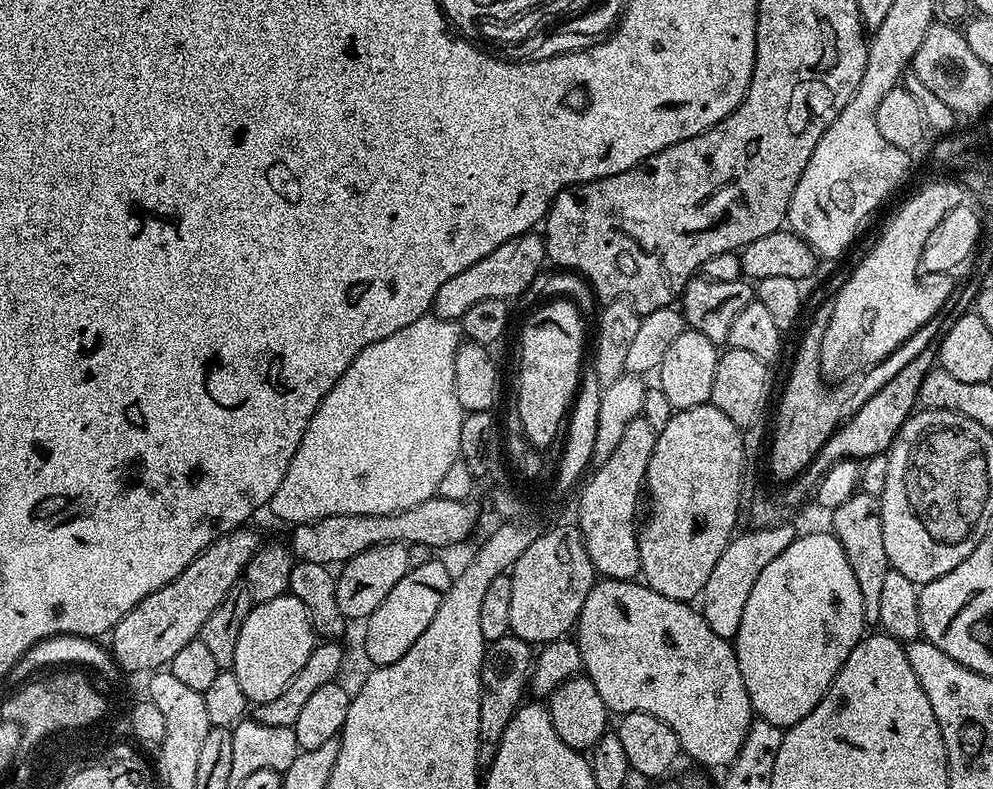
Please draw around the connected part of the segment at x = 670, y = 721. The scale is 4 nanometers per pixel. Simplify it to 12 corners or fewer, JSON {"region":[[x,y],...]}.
{"region":[[600,578],[574,639],[609,713],[724,770],[754,713],[691,603]]}

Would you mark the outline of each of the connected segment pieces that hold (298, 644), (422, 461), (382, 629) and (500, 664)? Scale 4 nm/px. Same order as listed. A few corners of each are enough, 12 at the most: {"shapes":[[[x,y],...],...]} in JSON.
{"shapes":[[[285,594],[250,609],[230,671],[253,705],[278,698],[317,643]],[[457,321],[366,346],[270,509],[394,514],[460,456]],[[409,567],[364,628],[376,666],[398,662],[434,622],[453,573]],[[511,634],[484,649],[480,762],[525,699],[534,648]]]}

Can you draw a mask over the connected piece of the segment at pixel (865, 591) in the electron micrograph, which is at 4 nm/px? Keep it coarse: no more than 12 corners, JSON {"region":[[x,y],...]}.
{"region":[[862,491],[831,509],[830,531],[879,625],[890,569],[879,499]]}

